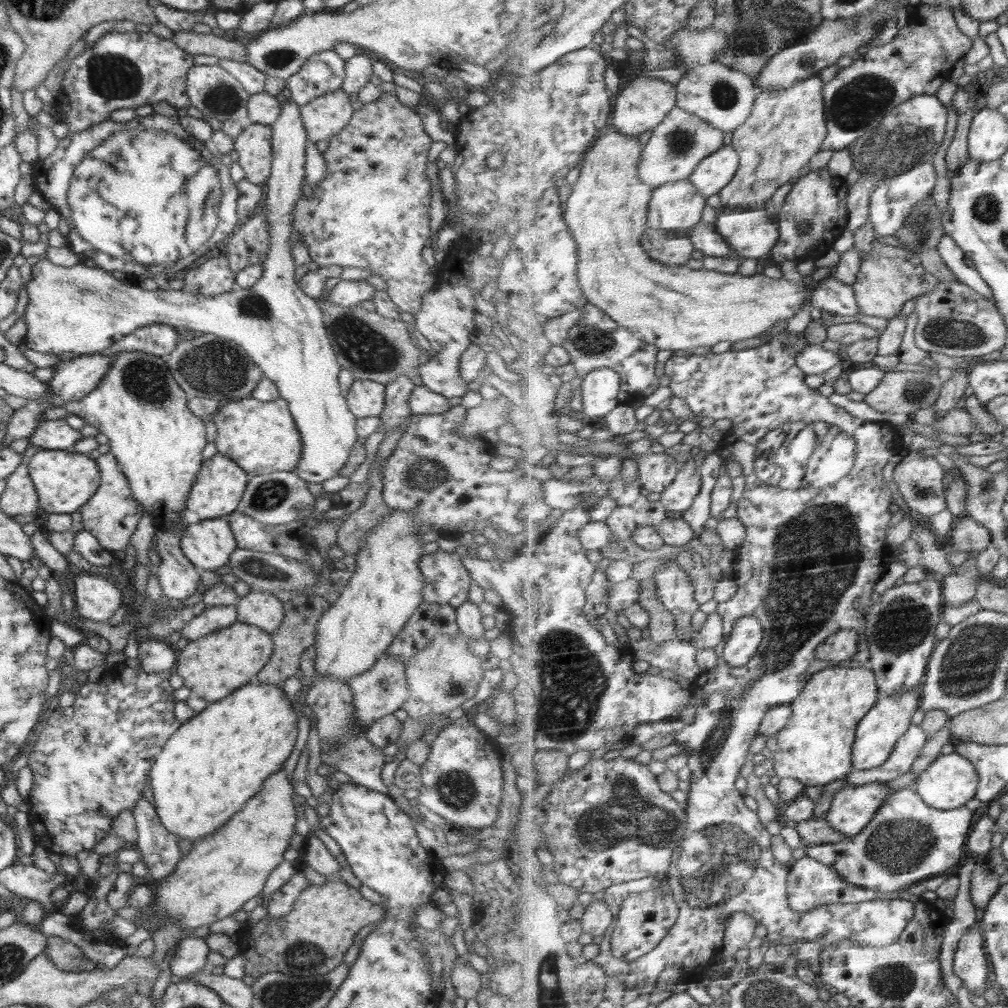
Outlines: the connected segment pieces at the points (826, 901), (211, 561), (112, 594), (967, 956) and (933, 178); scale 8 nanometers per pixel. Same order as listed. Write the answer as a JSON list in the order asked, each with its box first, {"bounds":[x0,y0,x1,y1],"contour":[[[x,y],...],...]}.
[{"bounds":[789,856,890,916],"contour":[[[806,856],[800,859],[792,868],[789,881],[790,906],[792,910],[802,916],[806,916],[810,910],[816,910],[822,906],[834,904],[864,903],[880,900],[881,896],[890,896],[876,888],[864,888],[846,880],[830,866],[816,861],[815,858]]]},{"bounds":[180,519,237,571],"contour":[[[210,519],[186,526],[180,534],[180,546],[194,566],[216,571],[229,561],[237,542],[227,521]]]},{"bounds":[74,572,122,622],"contour":[[[87,572],[74,578],[75,614],[84,620],[105,622],[121,607],[122,593],[112,581]]]},{"bounds":[955,920,994,994],"contour":[[[982,920],[962,938],[955,959],[955,973],[966,983],[971,994],[984,994],[988,990],[988,980],[993,980],[994,970]]]},{"bounds":[870,161,938,236],"contour":[[[927,161],[900,176],[878,184],[870,200],[871,221],[874,222],[878,234],[890,236],[902,230],[906,221],[913,214],[913,210],[917,208],[918,203],[931,198],[936,184],[938,184],[938,170],[936,170],[936,166],[933,163],[931,164]]]}]

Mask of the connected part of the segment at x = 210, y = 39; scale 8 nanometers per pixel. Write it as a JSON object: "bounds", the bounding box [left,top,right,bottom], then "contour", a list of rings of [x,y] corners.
{"bounds":[171,31,246,62],"contour":[[[178,31],[174,32],[171,42],[178,46],[178,49],[194,55],[207,55],[220,59],[232,60],[236,62],[246,61],[246,46],[226,40],[213,33],[202,34],[196,31]]]}

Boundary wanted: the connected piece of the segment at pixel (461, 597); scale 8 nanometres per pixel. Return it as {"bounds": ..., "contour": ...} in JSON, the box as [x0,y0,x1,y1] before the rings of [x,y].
{"bounds":[419,549,474,609],"contour":[[[438,549],[421,555],[419,569],[423,578],[423,600],[442,603],[454,609],[468,601],[468,590],[474,582],[455,551],[447,553]]]}

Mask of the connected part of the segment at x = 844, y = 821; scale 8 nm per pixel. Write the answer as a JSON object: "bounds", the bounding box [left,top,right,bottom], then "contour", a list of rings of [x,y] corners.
{"bounds":[826,782,895,837],"contour":[[[886,782],[848,786],[835,796],[826,819],[835,830],[855,837],[871,824],[895,792],[888,789]]]}

